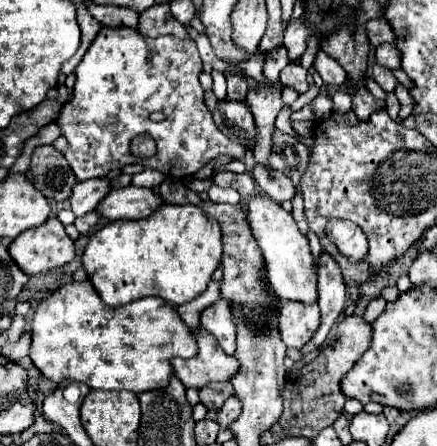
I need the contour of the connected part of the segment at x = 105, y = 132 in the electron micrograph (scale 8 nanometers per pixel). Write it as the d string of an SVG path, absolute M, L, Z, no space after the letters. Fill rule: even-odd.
M103 26L101 32L97 34L97 38L93 40L93 44L89 46L85 58L83 58L83 60L79 62L79 66L75 68L77 82L75 82L75 86L73 86L73 96L71 96L71 100L61 108L59 118L55 120L57 126L59 126L59 130L61 130L61 134L63 134L65 140L67 140L67 148L63 150L63 154L65 154L65 160L69 162L69 166L71 166L75 178L77 178L79 182L91 180L91 178L105 178L107 172L113 170L113 168L123 168L123 166L127 166L127 164L135 164L137 160L135 160L135 158L131 156L131 152L129 152L129 142L131 142L135 136L139 136L139 134L149 134L149 136L155 140L155 144L157 144L157 154L155 154L151 160L141 160L141 164L147 166L147 168L159 170L159 172L163 172L163 174L169 174L171 178L187 178L187 176L193 176L195 172L199 172L203 166L207 166L209 162L213 162L213 160L219 158L219 156L229 156L231 160L243 160L247 148L241 146L241 144L231 142L229 138L225 138L225 136L217 130L217 126L213 124L211 112L209 112L209 108L207 108L205 102L203 102L203 86L201 86L201 82L199 82L201 66L203 66L203 62L201 62L201 58L199 58L199 54L197 54L197 46L195 46L193 40L181 40L181 38L173 38L173 36L147 38L147 36L137 34L135 28L107 28L107 26ZM151 112L163 112L167 118L165 118L163 122L151 122L151 118L149 118Z

